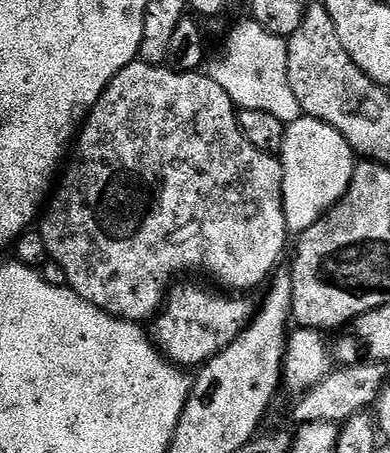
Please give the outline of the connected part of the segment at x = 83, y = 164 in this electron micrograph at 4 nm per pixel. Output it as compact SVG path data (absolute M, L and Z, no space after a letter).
M140 59L123 67L123 71L119 71L115 79L111 79L111 83L105 88L101 98L93 104L89 116L80 126L71 156L60 174L59 184L39 221L39 232L43 235L43 243L47 243L49 257L69 280L66 281L68 288L78 293L87 303L99 307L113 317L121 318L122 321L145 323L156 317L174 282L182 275L193 275L196 269L210 273L218 281L218 286L229 291L249 291L245 289L253 289L261 284L264 286L278 268L277 260L285 253L285 240L290 240L291 237L281 202L283 167L280 160L272 153L259 151L259 147L255 147L245 138L237 122L237 106L211 75L205 74L204 77L203 74L201 71L179 73L165 65L149 65Z

